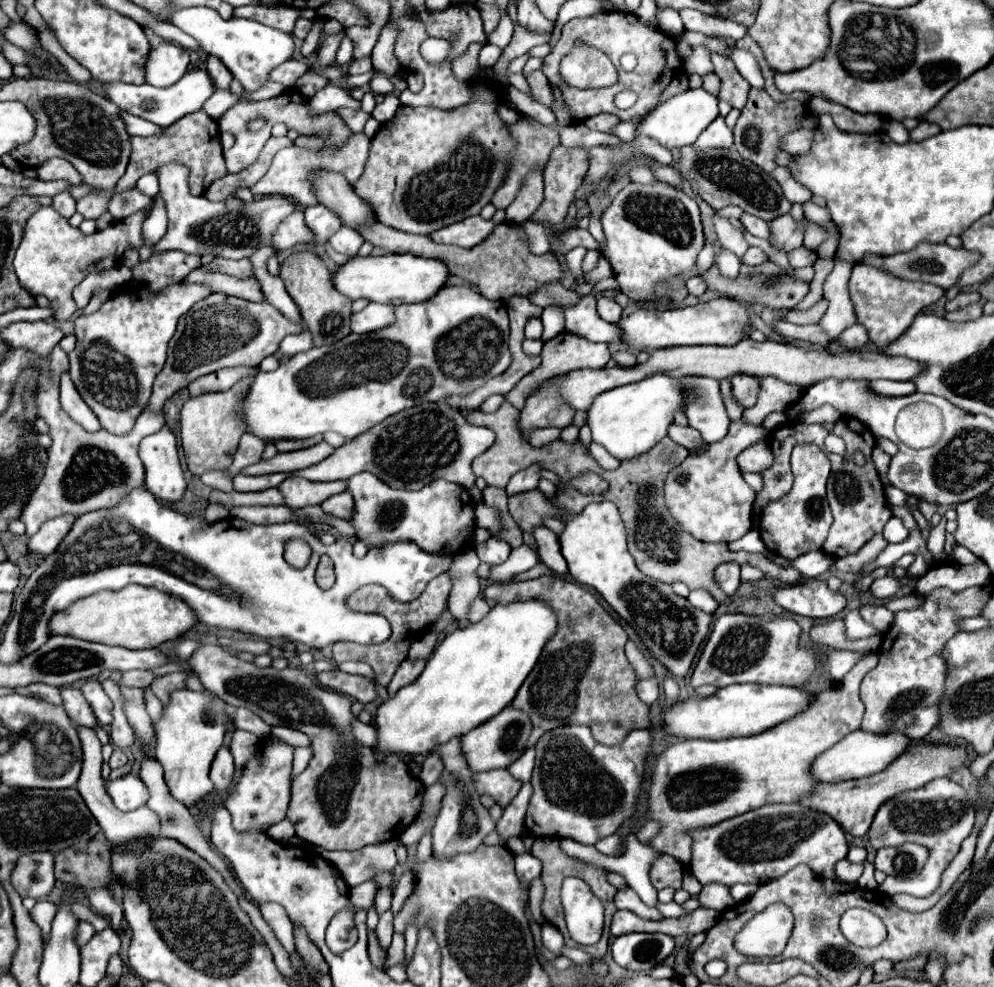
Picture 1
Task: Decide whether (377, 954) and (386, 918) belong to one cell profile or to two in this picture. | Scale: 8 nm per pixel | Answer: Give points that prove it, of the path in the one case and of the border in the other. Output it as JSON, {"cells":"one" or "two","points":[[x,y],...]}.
{"cells":"two","points":[[375,931],[378,941],[380,942],[380,945],[385,950],[387,950]]}

